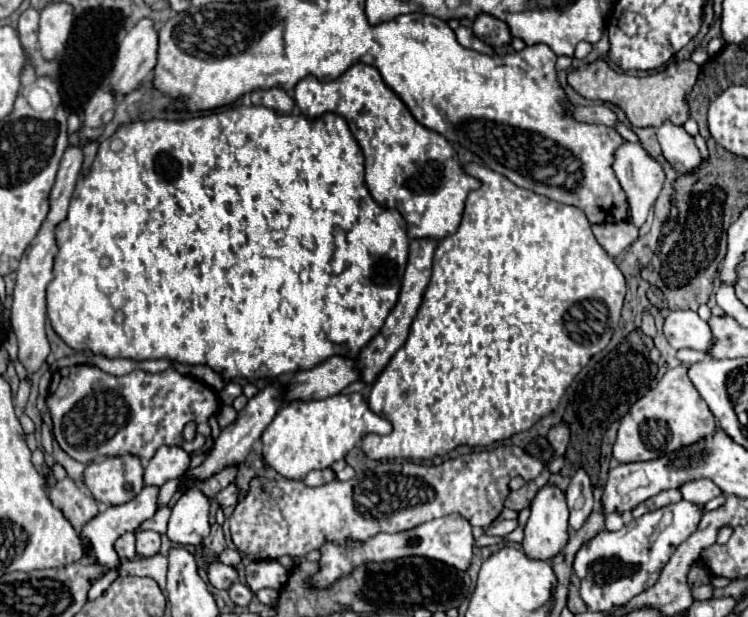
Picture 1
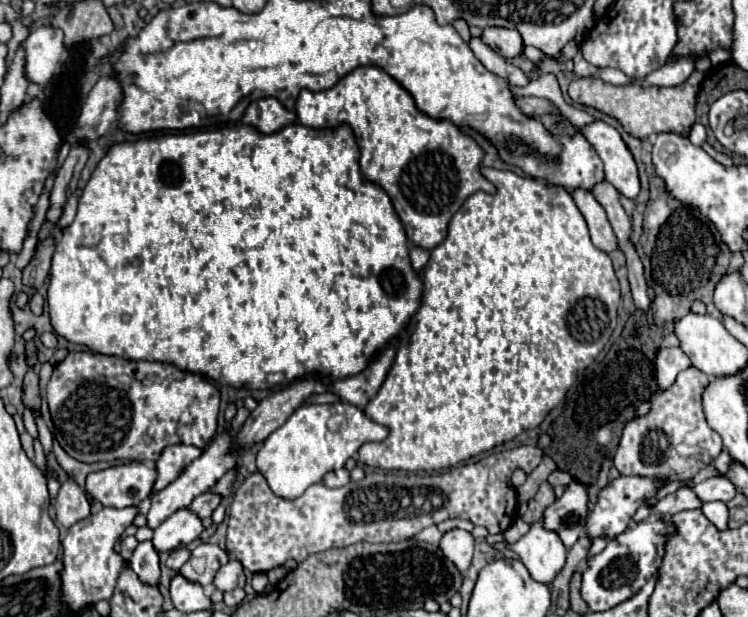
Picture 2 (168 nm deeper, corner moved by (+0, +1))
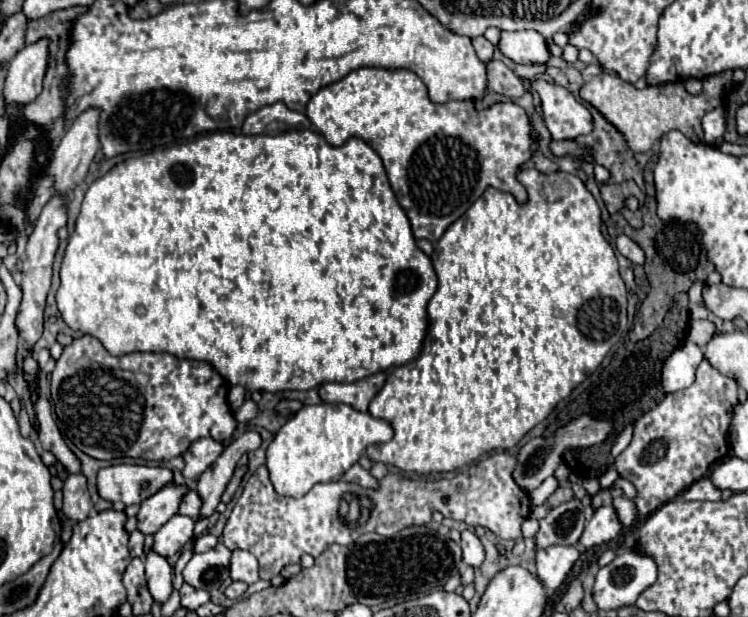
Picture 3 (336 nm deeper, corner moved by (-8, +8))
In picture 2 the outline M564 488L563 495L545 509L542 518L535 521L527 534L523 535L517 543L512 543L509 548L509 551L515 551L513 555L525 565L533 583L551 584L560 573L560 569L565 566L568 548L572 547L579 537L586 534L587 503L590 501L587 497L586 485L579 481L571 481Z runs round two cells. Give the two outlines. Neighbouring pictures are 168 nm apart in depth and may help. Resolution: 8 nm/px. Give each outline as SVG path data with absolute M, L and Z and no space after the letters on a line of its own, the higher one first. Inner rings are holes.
M571 481L559 499L542 516L544 526L558 533L565 548L570 548L586 534L589 498L586 485Z
M541 518L517 543L512 543L509 551L515 551L513 555L525 565L533 583L551 584L565 566L568 548L557 532L544 526Z

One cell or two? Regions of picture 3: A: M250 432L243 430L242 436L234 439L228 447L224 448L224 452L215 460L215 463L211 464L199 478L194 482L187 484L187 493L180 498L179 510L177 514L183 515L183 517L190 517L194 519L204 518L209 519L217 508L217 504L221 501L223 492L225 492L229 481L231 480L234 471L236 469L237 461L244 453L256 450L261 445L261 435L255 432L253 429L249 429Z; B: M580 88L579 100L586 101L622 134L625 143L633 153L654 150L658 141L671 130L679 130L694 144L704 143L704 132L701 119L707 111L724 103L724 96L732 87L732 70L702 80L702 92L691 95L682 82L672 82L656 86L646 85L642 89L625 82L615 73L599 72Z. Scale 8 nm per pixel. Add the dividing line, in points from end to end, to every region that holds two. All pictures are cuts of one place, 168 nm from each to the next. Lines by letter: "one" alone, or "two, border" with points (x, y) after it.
A: two, border (194, 483), (199, 501), (198, 518)
B: one

